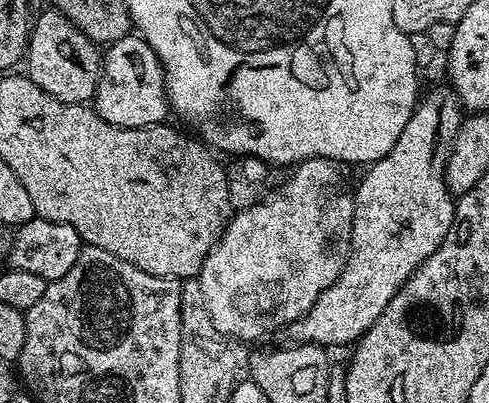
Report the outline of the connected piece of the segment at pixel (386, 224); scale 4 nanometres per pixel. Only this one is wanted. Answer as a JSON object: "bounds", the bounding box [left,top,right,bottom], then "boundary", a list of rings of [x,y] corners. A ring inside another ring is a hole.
{"bounds":[286,85,462,349],"boundary":[[[443,85],[444,87],[436,87],[428,96],[421,98],[417,102],[416,108],[412,110],[410,121],[406,121],[406,129],[402,129],[402,133],[398,137],[398,141],[394,141],[394,149],[386,157],[382,157],[376,163],[371,164],[367,168],[368,171],[360,179],[360,184],[354,187],[354,217],[352,218],[352,249],[348,252],[348,260],[344,266],[344,271],[341,275],[329,285],[326,290],[320,294],[318,301],[312,306],[305,315],[296,323],[291,323],[286,328],[286,335],[289,335],[289,340],[296,343],[318,343],[325,349],[333,349],[332,347],[340,347],[343,343],[349,345],[355,344],[369,329],[374,325],[374,321],[378,321],[378,317],[386,309],[386,305],[390,305],[390,301],[394,297],[394,293],[411,277],[412,272],[417,271],[426,260],[435,253],[442,245],[442,241],[446,237],[446,233],[452,227],[452,222],[456,216],[456,205],[454,197],[448,192],[448,186],[444,180],[444,162],[448,159],[448,153],[452,150],[452,138],[460,131],[462,122],[462,108],[459,99],[456,98],[455,91],[451,86]]]}

